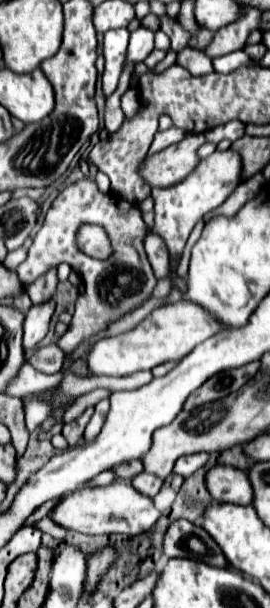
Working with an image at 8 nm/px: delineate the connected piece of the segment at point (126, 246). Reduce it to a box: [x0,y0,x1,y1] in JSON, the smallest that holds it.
[16,179,156,353]

